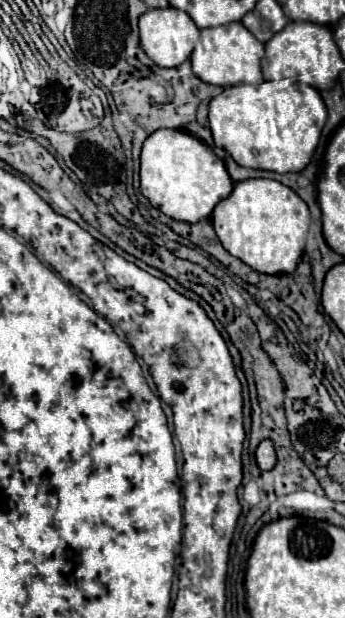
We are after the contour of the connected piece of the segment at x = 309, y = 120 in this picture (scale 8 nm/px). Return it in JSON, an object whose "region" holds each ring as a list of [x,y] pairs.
{"region":[[[273,79],[259,85],[231,85],[209,103],[209,125],[217,147],[223,147],[241,167],[267,169],[277,173],[303,171],[311,161],[311,155],[319,143],[321,129],[327,121],[327,107],[317,89],[297,79]]]}

